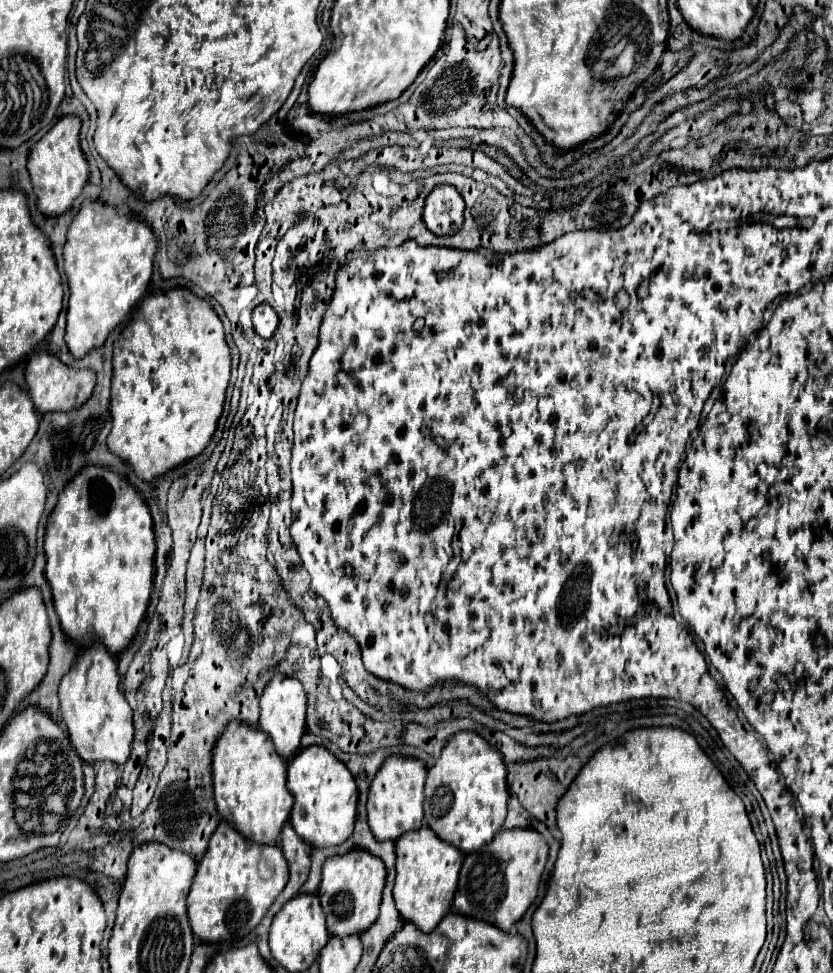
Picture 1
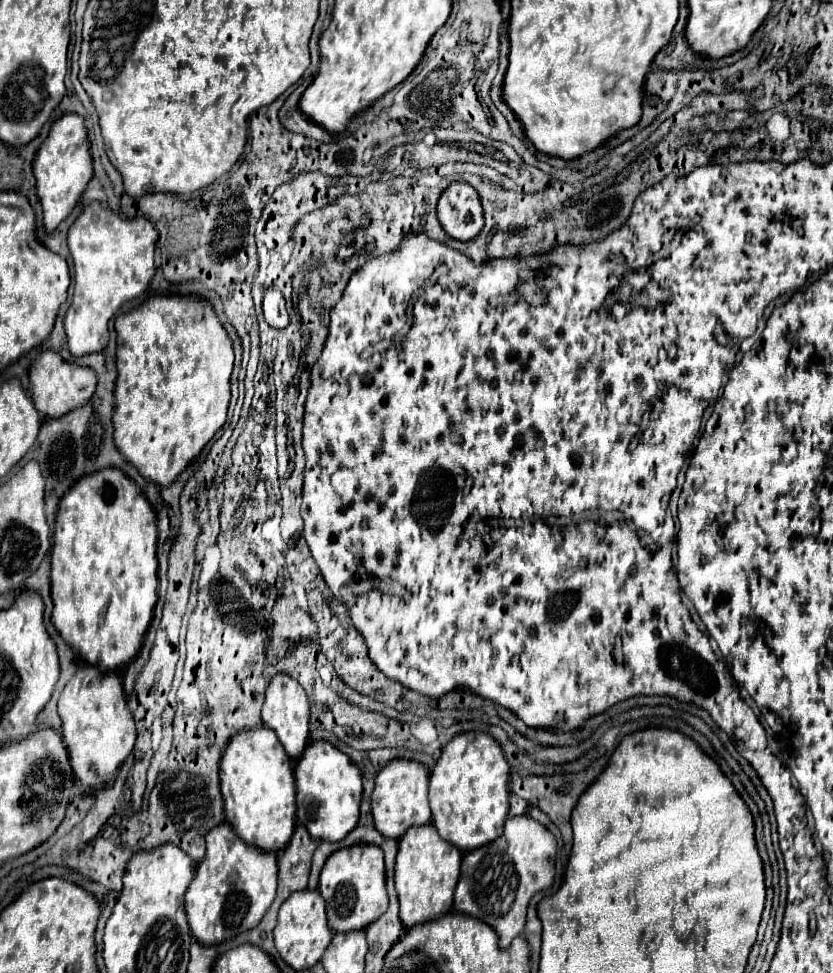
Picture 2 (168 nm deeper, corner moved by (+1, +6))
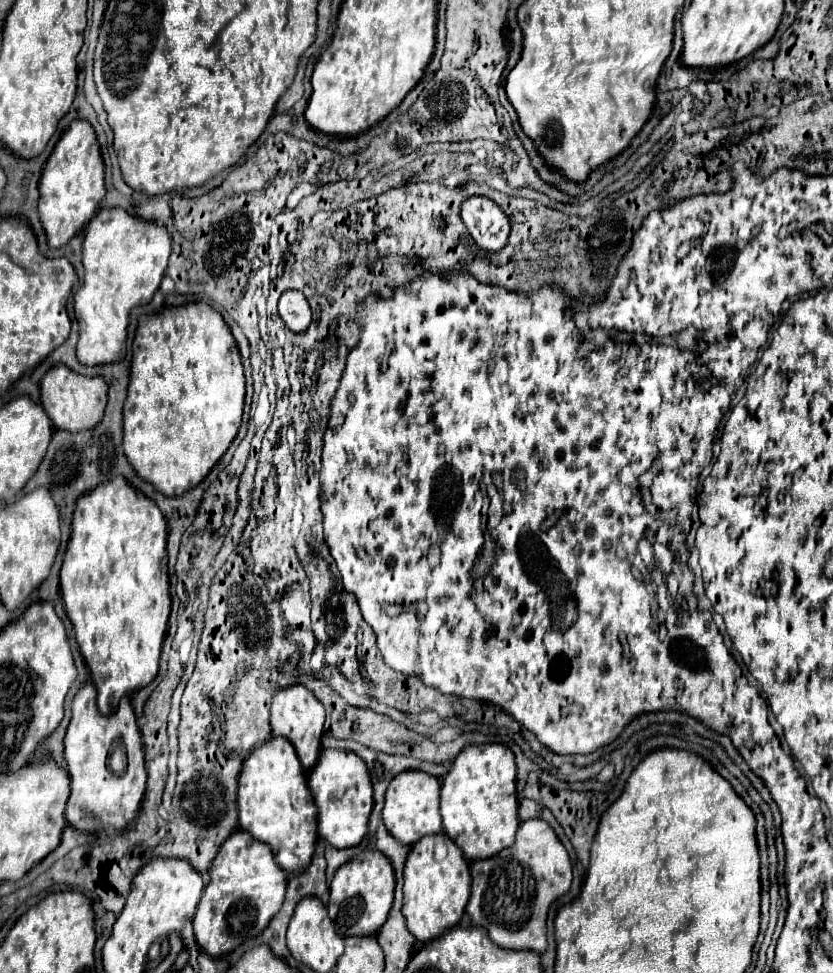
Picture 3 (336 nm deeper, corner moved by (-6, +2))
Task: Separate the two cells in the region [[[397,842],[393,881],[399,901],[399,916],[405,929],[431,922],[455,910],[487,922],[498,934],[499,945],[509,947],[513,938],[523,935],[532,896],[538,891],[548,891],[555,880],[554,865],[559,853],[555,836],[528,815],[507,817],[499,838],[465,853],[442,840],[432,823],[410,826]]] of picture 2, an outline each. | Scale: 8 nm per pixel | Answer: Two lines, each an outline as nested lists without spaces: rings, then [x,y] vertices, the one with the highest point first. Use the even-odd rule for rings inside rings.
[[[528,815],[507,817],[499,838],[463,853],[453,910],[487,922],[498,934],[499,945],[509,947],[513,938],[523,935],[532,896],[553,886],[558,851],[555,836],[540,822]]]
[[[432,823],[410,826],[397,842],[393,881],[399,901],[399,916],[405,929],[451,912],[463,851],[442,840]]]

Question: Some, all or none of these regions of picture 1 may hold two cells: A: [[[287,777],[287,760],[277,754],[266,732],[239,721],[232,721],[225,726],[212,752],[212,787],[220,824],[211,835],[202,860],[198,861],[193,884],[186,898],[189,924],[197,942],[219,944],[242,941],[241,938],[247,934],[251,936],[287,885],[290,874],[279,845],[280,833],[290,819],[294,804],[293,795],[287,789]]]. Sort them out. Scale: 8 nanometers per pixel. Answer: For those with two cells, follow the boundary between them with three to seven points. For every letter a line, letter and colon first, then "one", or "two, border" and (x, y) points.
A: two, border (220, 821), (225, 820), (229, 822), (242, 835), (258, 843), (278, 844)

